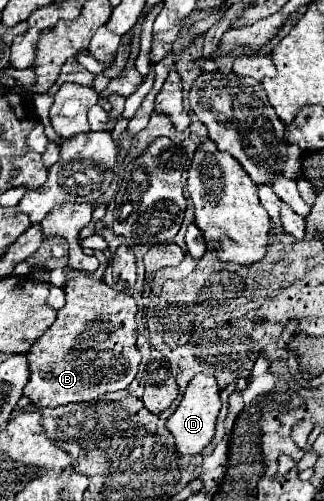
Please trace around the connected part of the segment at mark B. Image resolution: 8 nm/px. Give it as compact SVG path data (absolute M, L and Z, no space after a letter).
M77 277L65 285L65 305L59 309L55 323L33 343L27 351L29 383L23 387L23 395L37 407L59 407L71 401L93 401L103 393L125 389L137 375L141 353L135 345L137 339L137 305L127 293L119 293L105 285L101 279Z

